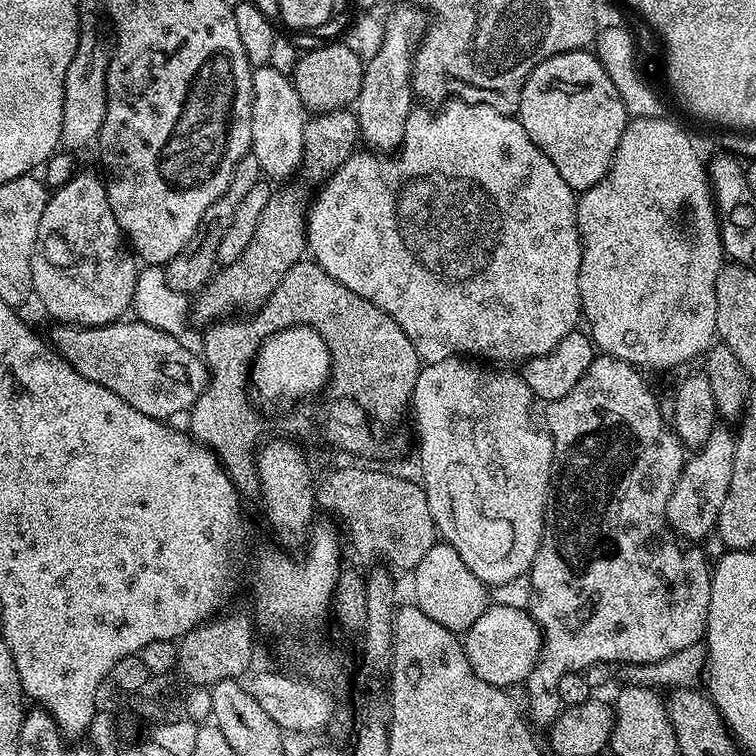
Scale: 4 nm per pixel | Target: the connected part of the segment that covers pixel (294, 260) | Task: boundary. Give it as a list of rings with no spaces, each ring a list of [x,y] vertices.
[[[284,188],[281,192],[280,189],[273,191],[270,202],[266,202],[266,210],[262,210],[258,230],[254,230],[254,238],[250,238],[250,246],[242,250],[242,258],[238,258],[238,262],[223,265],[195,297],[190,308],[191,319],[201,320],[201,325],[207,326],[231,317],[233,313],[240,314],[245,310],[260,308],[268,301],[270,294],[274,294],[278,282],[286,278],[286,270],[305,259],[307,246],[306,200],[304,204],[303,190]]]

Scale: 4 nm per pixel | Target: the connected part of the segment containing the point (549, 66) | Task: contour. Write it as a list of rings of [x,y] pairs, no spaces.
[[[581,50],[559,52],[534,66],[530,78],[526,78],[526,86],[522,86],[518,119],[538,150],[542,150],[542,154],[554,162],[558,174],[562,174],[572,191],[579,194],[593,188],[610,170],[618,142],[622,142],[622,134],[630,117],[622,102],[622,94],[618,94],[618,86],[614,86],[610,74],[606,74],[595,51]]]

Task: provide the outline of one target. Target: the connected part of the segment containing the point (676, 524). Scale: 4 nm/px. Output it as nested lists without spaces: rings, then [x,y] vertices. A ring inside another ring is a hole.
[[[717,426],[703,446],[685,459],[684,469],[668,503],[668,523],[685,541],[703,542],[716,531],[722,502],[726,502],[726,490],[730,490],[730,474],[734,474],[736,437],[733,429],[731,432],[724,426]]]

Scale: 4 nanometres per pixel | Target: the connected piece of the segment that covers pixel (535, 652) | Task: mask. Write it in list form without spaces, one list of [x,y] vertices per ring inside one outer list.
[[[491,603],[478,621],[462,636],[464,653],[478,678],[490,685],[509,689],[527,681],[543,652],[543,636],[527,609]]]

